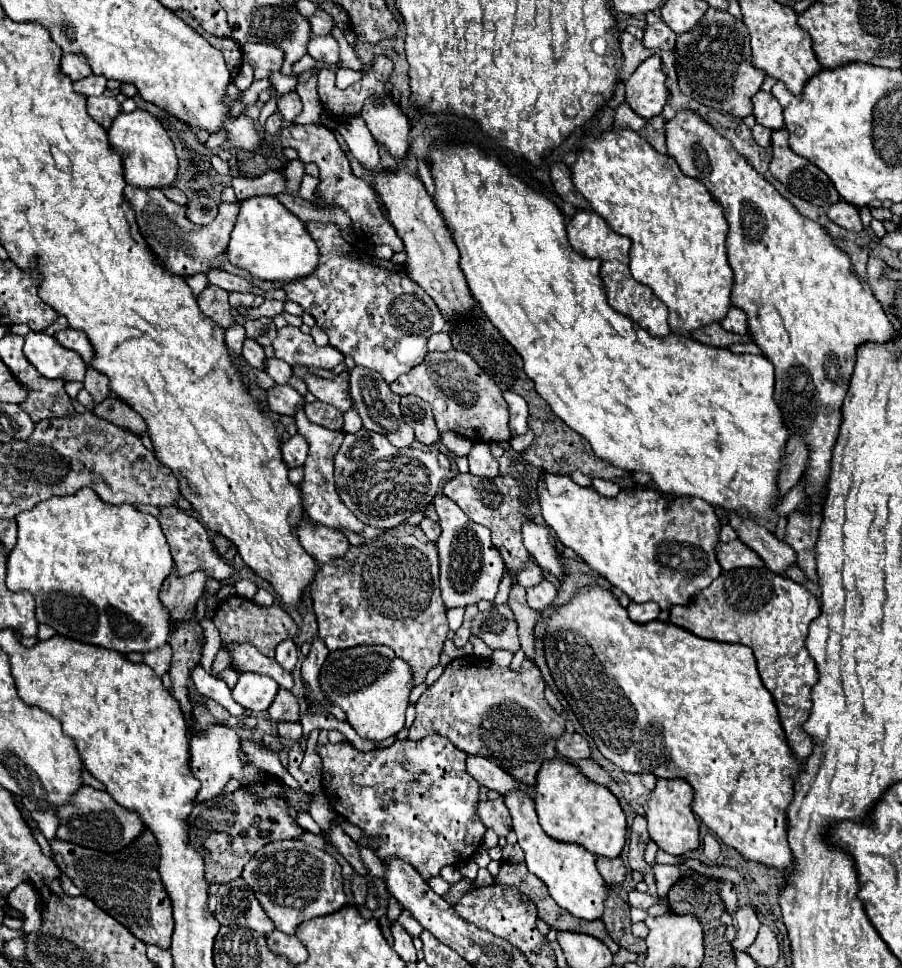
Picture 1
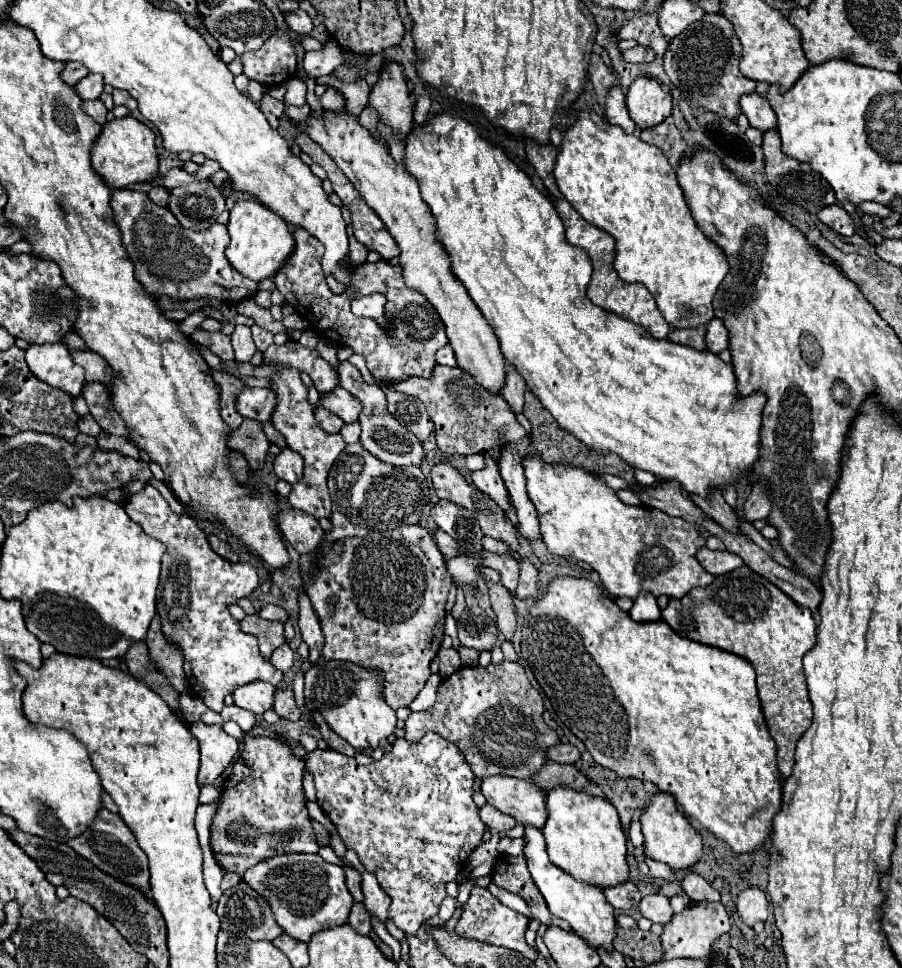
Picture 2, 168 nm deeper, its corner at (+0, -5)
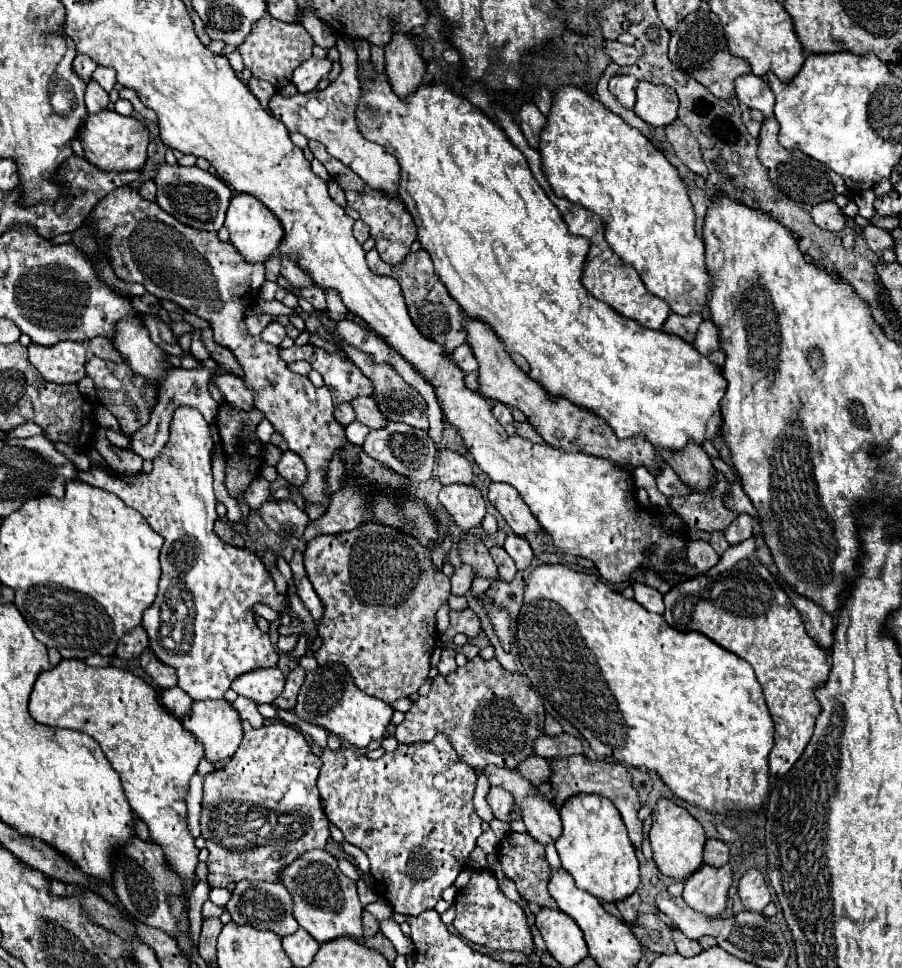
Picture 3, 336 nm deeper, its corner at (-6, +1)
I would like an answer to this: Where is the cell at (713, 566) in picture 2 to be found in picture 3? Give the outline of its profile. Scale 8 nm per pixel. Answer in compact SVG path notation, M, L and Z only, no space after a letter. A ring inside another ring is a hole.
M692 540L688 544L688 554L686 556L688 556L688 568L696 574L706 572L708 568L716 566L718 560L720 560L720 556L714 552L714 548L704 540Z

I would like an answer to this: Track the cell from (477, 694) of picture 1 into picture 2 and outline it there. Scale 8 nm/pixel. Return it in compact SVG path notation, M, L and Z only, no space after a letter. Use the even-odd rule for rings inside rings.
M504 660L500 664L490 664L486 668L466 666L440 682L434 706L430 706L424 712L412 712L408 716L404 726L406 732L404 738L408 742L420 742L426 732L438 732L440 736L444 736L446 740L458 746L458 750L464 754L464 760L476 778L486 778L496 774L514 776L514 778L532 778L546 762L544 754L548 746L560 742L558 734L544 724L542 712L544 712L542 698L528 682L526 672L520 664Z

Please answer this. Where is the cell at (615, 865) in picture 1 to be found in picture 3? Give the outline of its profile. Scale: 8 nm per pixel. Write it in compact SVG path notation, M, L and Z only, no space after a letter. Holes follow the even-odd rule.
M638 892L630 894L626 900L618 900L616 906L618 906L618 910L622 912L626 924L632 924L634 918L638 916L638 906L640 906L640 896L638 896Z

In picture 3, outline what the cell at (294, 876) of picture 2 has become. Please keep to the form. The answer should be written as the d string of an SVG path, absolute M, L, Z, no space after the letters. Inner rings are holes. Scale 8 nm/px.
M310 850L294 864L288 864L282 868L282 880L286 890L290 892L294 900L294 918L296 922L316 940L316 942L328 942L338 936L352 936L356 940L362 940L362 904L356 894L356 882L344 876L338 870L336 858L326 850Z

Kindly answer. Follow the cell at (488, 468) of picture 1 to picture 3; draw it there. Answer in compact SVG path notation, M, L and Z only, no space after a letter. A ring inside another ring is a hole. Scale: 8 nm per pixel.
M492 482L488 488L488 500L498 508L498 512L504 516L504 520L516 534L524 536L528 532L540 530L538 520L532 516L530 508L522 500L522 496L518 496L518 492L514 492L514 488L510 488L510 484Z

